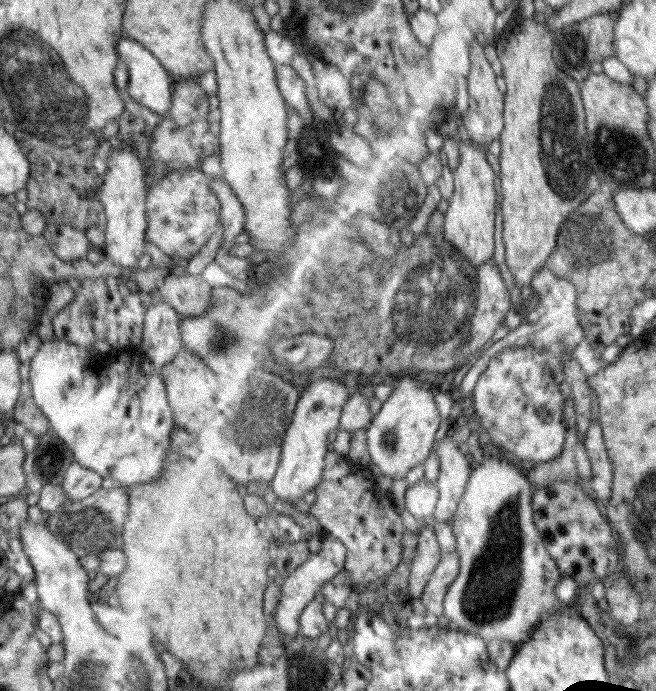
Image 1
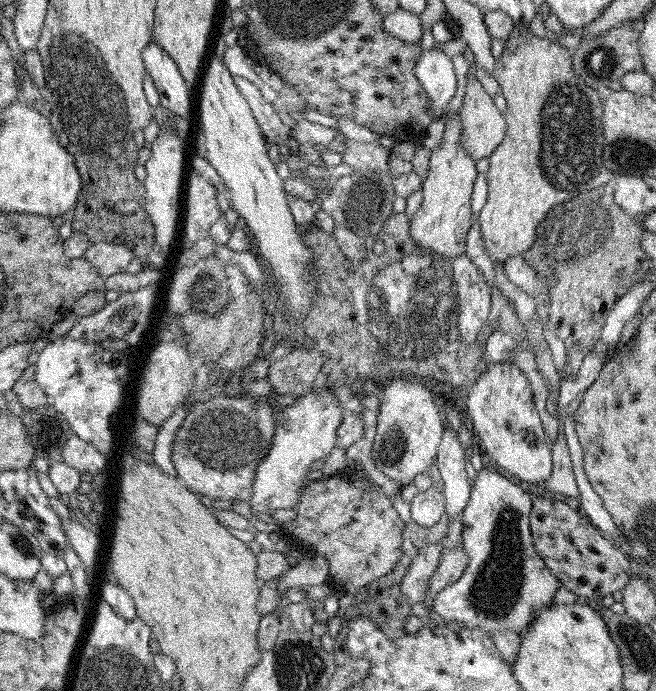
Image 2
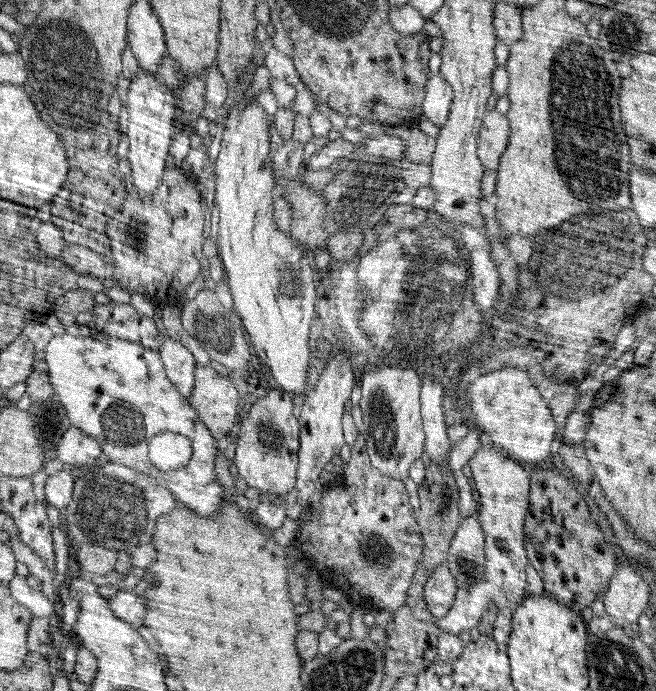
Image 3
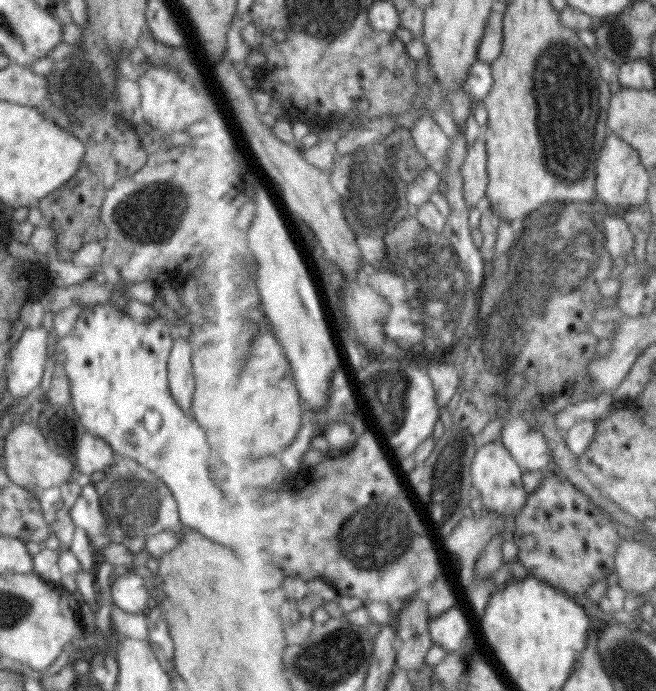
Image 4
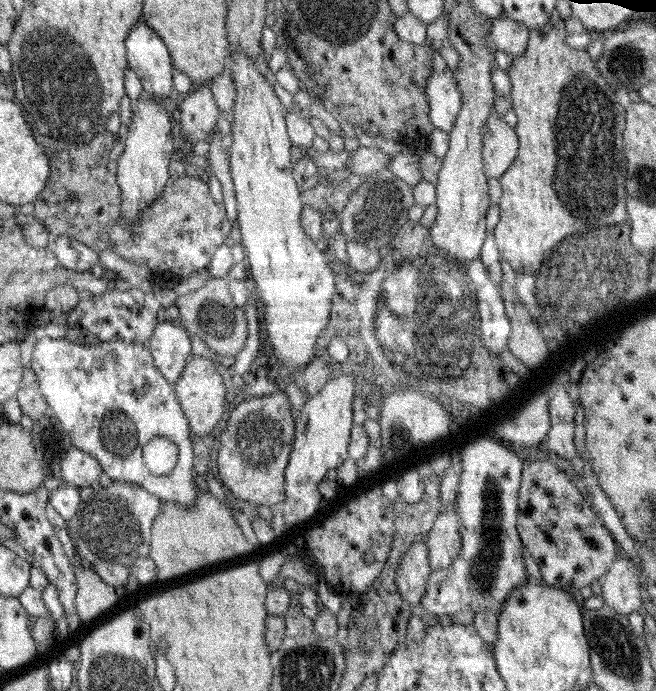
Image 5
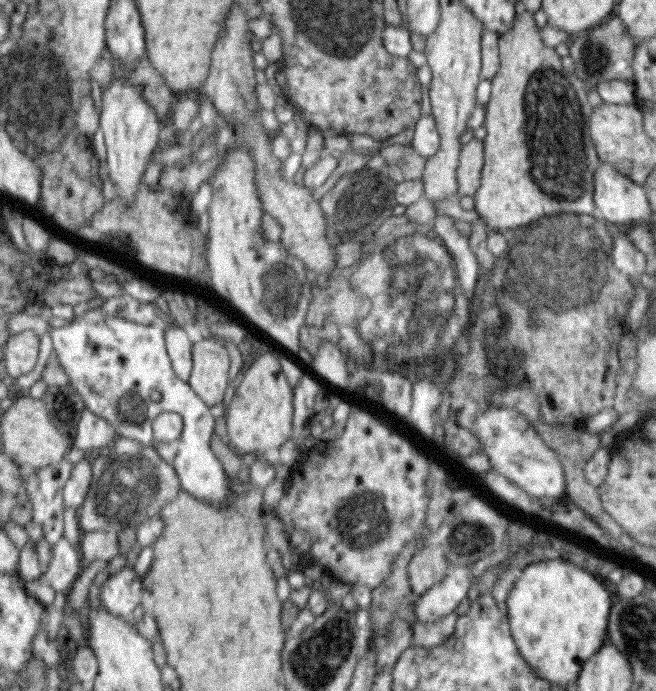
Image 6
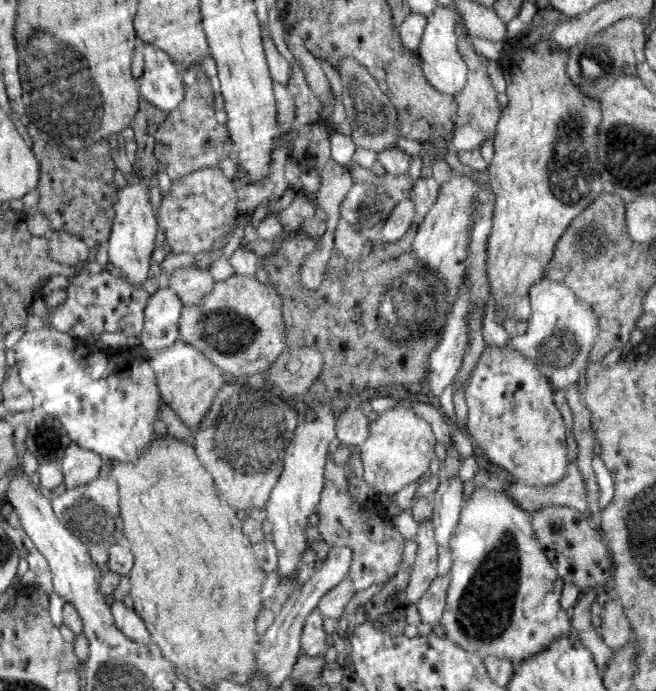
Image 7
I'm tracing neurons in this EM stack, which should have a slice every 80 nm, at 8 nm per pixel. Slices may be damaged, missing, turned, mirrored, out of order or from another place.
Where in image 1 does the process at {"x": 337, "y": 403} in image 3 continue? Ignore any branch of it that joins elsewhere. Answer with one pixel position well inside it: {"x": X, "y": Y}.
{"x": 304, "y": 450}

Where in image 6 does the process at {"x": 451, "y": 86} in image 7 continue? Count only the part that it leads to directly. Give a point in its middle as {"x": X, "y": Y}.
{"x": 427, "y": 141}

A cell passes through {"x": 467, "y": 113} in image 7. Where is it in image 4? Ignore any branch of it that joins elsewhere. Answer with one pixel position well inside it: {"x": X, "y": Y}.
{"x": 474, "y": 172}

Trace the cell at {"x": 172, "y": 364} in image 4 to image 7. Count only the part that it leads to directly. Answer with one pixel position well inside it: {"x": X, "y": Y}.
{"x": 163, "y": 310}

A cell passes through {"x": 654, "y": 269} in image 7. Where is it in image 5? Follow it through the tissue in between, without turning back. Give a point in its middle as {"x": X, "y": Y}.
{"x": 596, "y": 304}

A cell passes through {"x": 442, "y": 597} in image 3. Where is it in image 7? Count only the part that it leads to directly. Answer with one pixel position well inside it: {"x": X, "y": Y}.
{"x": 425, "y": 570}

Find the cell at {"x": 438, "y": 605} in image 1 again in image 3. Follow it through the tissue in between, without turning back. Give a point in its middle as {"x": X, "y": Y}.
{"x": 466, "y": 560}

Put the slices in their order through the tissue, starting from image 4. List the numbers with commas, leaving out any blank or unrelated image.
4, 6, 3, 5, 2, 1, 7

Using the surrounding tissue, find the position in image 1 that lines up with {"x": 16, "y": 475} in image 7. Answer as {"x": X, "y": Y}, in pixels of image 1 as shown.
{"x": 17, "y": 495}

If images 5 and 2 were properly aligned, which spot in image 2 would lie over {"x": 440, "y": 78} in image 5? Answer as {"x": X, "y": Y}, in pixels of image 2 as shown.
{"x": 431, "y": 68}

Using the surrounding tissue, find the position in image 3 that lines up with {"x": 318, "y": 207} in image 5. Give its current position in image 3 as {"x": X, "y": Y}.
{"x": 295, "y": 204}

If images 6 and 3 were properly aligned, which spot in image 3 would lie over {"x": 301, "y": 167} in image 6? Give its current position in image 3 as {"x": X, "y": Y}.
{"x": 305, "y": 149}

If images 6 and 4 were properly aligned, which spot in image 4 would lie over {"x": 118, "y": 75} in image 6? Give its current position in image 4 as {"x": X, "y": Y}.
{"x": 161, "y": 72}

